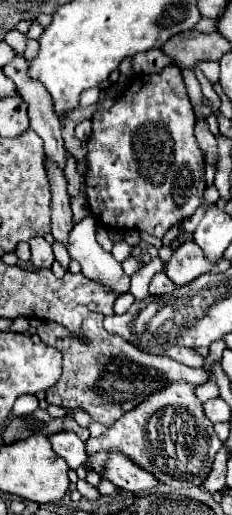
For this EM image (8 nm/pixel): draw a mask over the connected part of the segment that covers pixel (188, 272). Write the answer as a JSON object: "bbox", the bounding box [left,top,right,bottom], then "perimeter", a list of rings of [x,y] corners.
{"bbox":[164,242,212,286],"perimeter":[[[184,242],[174,250],[172,260],[166,264],[164,272],[166,276],[176,284],[184,286],[190,284],[194,278],[208,274],[212,270],[212,262],[204,256],[198,244],[194,242]]]}

